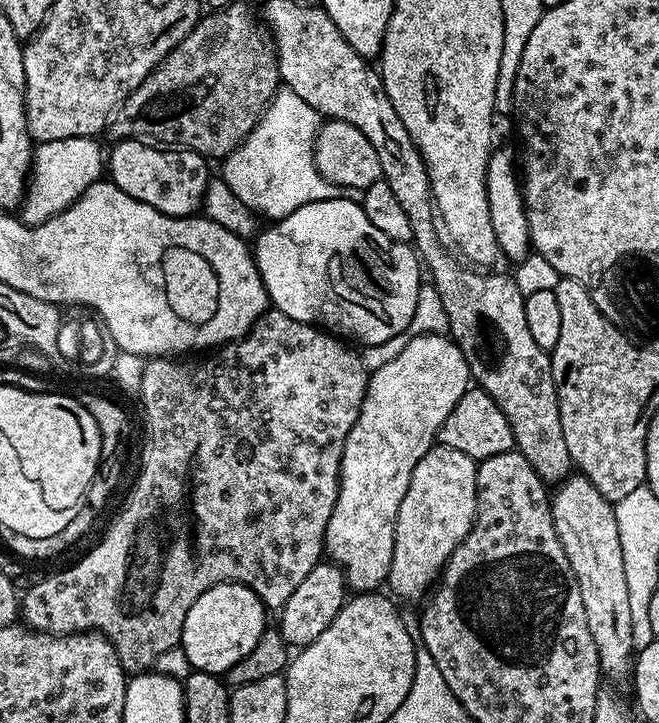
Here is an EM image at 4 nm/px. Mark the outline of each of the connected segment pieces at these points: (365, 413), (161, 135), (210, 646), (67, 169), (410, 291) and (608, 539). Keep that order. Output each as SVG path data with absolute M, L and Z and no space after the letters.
M447 335L411 337L398 358L386 362L386 366L369 375L360 413L342 450L340 489L324 535L327 559L344 569L347 587L353 593L375 592L387 581L394 554L396 515L398 506L402 506L402 498L406 498L410 474L414 474L414 466L418 466L420 459L437 443L436 435L442 422L446 422L446 414L458 406L458 398L462 398L469 387L466 358L462 350L458 350L455 340Z
M239 2L201 15L192 32L168 52L166 59L140 83L138 90L131 92L116 109L110 121L110 132L116 135L115 139L151 138L161 145L197 152L205 158L223 158L240 147L256 125L255 119L248 120L248 103L256 96L252 88L260 88L261 105L267 106L282 84L273 45L267 39L258 41L256 48L251 44L251 40L260 36L258 20L257 24L247 6Z
M219 584L206 590L206 594L190 606L179 647L183 648L195 671L227 674L234 662L242 662L242 658L258 646L258 638L262 638L266 627L264 615L266 609L254 590L245 584Z
M79 136L45 140L35 149L30 179L22 201L24 223L41 224L54 218L54 214L66 210L92 183L101 179L106 168L106 156L100 153L96 143L91 136Z
M339 199L310 202L306 206L298 206L298 210L294 210L294 214L286 214L282 219L269 223L267 226L269 228L265 232L263 229L255 237L254 255L258 274L268 291L268 303L275 311L290 314L290 318L294 318L298 322L315 324L317 328L325 329L337 337L347 338L349 341L357 340L357 342L352 342L360 346L390 342L390 338L403 336L407 333L410 322L414 318L414 306L418 306L418 290L422 283L422 277L420 277L420 272L422 276L421 261L418 259L417 253L408 244L386 238L386 234L382 234L382 230L378 230L378 226L374 226L374 222L370 222L370 218L366 218L363 207L357 201Z
M579 474L569 475L551 493L550 503L554 530L562 542L562 550L566 550L566 558L570 558L570 566L582 594L586 626L590 626L590 638L594 638L594 646L598 650L603 679L616 686L621 686L627 680L629 683L634 676L634 625L630 619L630 598L626 587L626 569L622 566L622 541L618 539L616 509L609 500L602 498L602 494L598 494L598 490L594 490L594 486L585 476Z

